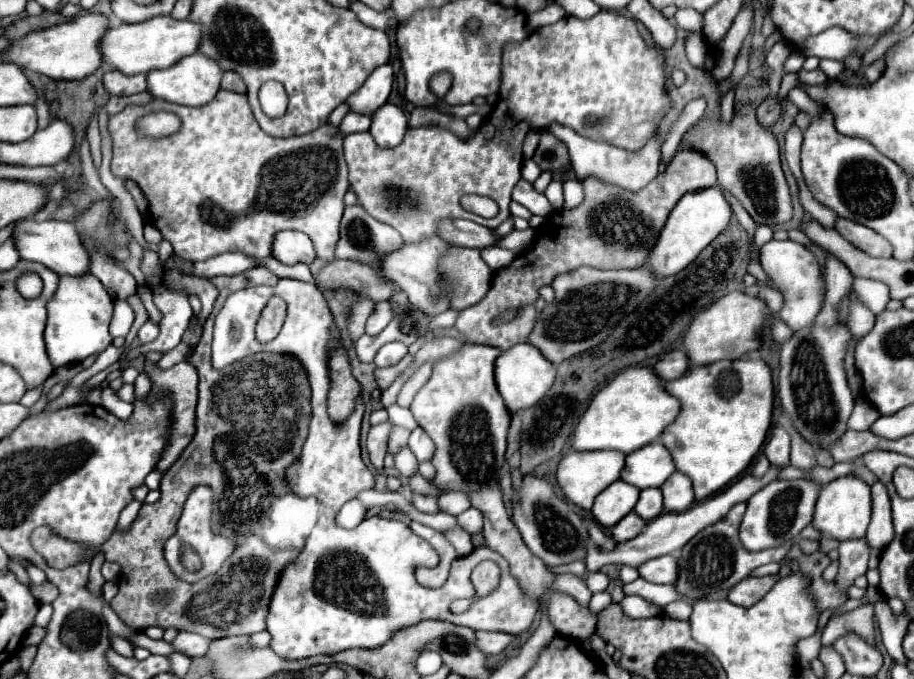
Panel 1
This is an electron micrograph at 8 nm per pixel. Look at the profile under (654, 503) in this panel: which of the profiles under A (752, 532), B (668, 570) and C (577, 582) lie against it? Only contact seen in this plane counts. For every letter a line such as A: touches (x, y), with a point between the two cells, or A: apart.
A: apart
B: apart
C: apart

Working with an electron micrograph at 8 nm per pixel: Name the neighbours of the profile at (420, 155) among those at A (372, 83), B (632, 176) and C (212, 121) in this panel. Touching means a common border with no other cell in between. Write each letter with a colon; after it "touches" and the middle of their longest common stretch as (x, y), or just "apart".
A: apart
B: touches (602, 140)
C: touches (345, 162)

